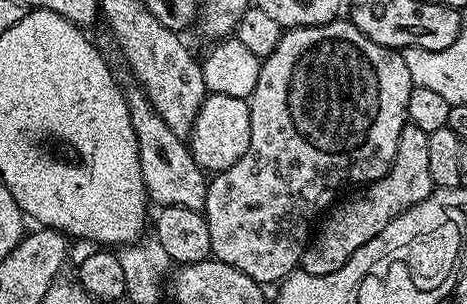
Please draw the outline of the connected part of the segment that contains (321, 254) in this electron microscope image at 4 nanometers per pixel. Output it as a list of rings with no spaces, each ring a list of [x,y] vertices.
[[[408,124],[404,132],[400,132],[400,144],[396,148],[396,160],[392,160],[392,168],[388,168],[380,180],[355,189],[351,198],[343,202],[341,199],[330,207],[321,219],[322,231],[319,234],[317,231],[306,247],[300,269],[312,276],[328,276],[336,272],[356,251],[364,248],[372,236],[380,236],[380,232],[384,232],[384,228],[388,228],[396,216],[420,204],[435,189],[432,171],[428,169],[428,134]]]

